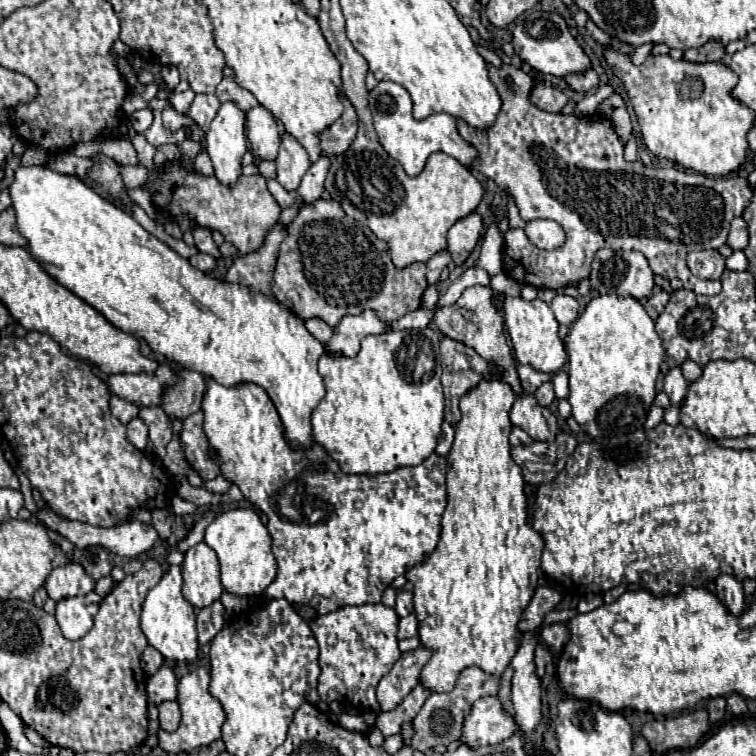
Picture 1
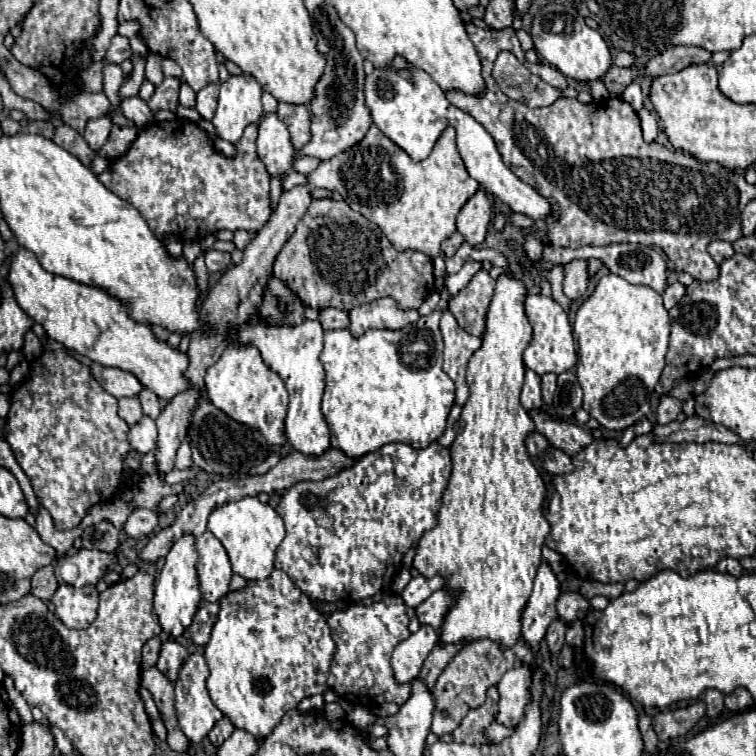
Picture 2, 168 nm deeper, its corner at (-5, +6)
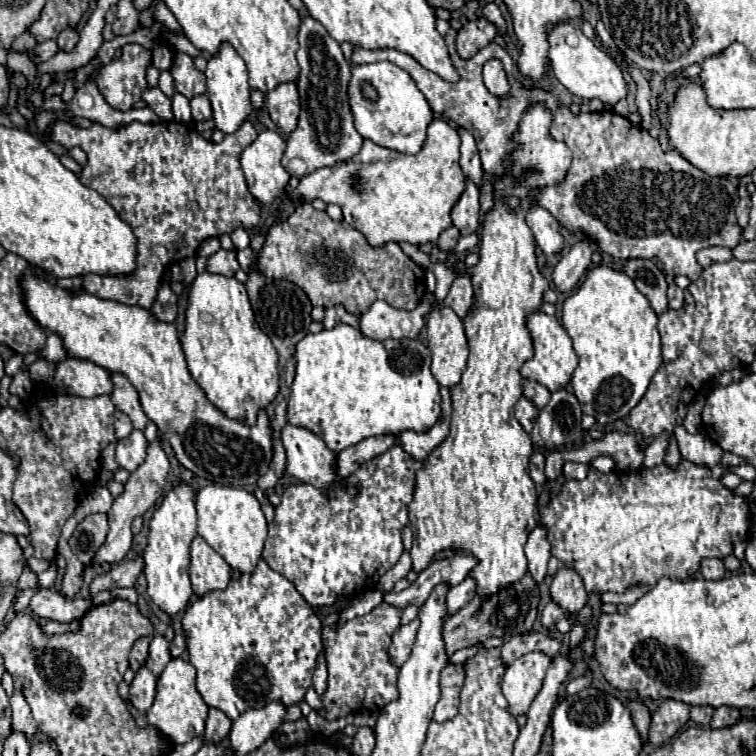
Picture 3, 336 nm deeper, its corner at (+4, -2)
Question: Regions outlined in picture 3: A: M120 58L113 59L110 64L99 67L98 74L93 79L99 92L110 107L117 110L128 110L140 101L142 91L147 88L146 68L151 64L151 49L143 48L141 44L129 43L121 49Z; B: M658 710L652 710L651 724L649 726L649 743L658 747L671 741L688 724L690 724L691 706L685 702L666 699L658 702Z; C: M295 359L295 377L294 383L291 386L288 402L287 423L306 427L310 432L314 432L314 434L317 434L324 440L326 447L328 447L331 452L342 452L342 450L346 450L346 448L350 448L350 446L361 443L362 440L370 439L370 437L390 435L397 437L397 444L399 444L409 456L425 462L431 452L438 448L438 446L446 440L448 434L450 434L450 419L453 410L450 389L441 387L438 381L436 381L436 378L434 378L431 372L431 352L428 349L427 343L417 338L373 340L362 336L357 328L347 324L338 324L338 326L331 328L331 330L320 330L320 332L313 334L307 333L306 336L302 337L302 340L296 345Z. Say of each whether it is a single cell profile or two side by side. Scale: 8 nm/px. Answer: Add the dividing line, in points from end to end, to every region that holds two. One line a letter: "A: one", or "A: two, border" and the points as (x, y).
A: one
B: one
C: two, border (440, 386), (441, 404), (437, 421), (426, 431), (407, 430), (397, 437)

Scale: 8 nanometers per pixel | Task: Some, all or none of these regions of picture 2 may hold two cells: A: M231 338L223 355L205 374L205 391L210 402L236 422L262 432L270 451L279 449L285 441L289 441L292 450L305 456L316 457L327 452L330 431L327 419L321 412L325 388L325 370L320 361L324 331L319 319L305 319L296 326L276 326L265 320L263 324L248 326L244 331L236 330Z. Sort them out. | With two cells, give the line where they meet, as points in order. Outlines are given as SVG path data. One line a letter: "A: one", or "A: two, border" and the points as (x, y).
A: two, border (232, 339), (252, 343), (266, 365), (282, 379), (289, 397), (283, 423), (286, 440)

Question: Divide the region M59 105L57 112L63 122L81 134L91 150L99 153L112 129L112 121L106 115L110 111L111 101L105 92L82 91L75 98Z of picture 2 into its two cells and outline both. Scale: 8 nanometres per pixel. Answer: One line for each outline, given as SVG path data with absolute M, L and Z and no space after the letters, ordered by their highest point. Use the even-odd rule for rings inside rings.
M82 91L78 96L68 102L59 104L57 111L61 119L68 126L71 126L78 134L84 135L89 120L106 116L111 108L111 101L103 91L91 93Z
M101 116L101 118L95 118L89 120L86 128L84 129L84 138L85 142L89 144L89 148L95 153L99 153L102 146L106 144L107 139L111 133L112 121L108 116Z

